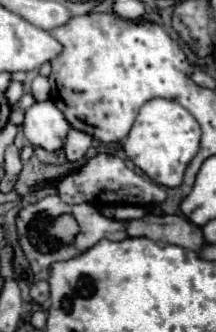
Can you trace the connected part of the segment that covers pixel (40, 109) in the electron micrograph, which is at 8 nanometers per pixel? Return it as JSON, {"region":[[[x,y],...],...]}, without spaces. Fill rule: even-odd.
{"region":[[[38,101],[24,113],[22,131],[34,147],[56,151],[64,145],[70,125],[52,101]]]}

